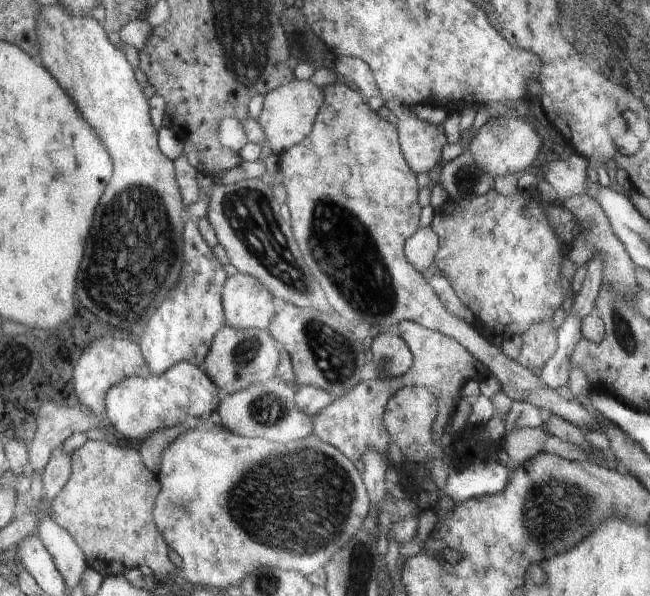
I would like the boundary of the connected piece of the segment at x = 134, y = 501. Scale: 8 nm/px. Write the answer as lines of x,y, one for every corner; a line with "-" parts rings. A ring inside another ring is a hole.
87,440
80,448
74,450
70,458
71,461
71,475
67,480
67,483
64,485
64,488
60,491
60,494
51,502
51,509
49,513
51,517
54,519
54,522
61,526
65,531
70,533
70,536
76,541
76,544
80,547
80,550
84,553
85,561
89,565
89,567
96,570
100,574
118,574
122,573
128,569
139,568
140,566
148,566
150,570
154,573
168,575
174,574
174,564
170,560
168,556
168,545
164,540
162,540
162,536
160,536
160,532
158,532
155,520
153,519
153,510
155,505
156,497
158,496
158,492
160,492
160,482
158,482
158,478
148,470
148,467
144,464
140,453
137,448
132,445
128,445
124,442
123,446
115,445
114,443
108,443
107,441
95,441
95,440

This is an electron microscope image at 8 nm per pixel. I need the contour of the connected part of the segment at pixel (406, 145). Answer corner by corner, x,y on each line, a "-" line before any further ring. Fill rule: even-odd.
390,102
388,108
390,108
396,115
396,118
398,118
396,128
398,134
400,134
400,148
402,148
408,166
413,170
416,176
418,174
434,175
441,160
442,147
447,143
443,126
421,121
409,107
405,107
402,104
396,108
396,104

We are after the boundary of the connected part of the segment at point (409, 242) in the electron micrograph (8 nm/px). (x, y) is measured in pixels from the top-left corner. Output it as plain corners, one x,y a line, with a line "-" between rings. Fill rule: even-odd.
430,228
418,229
405,242
405,257
420,272
424,268
434,269
437,250
439,249
439,238

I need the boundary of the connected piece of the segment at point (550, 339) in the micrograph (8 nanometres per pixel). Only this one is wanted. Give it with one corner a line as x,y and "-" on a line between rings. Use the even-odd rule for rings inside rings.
552,320
534,323
522,335
524,344
517,361
532,371
541,370
544,364
556,354
558,343

